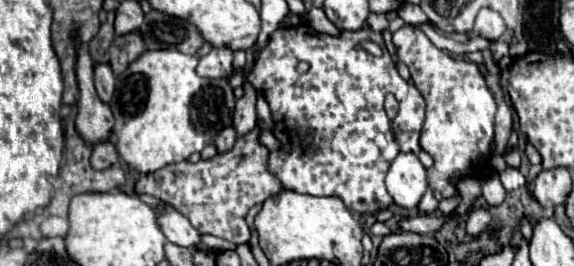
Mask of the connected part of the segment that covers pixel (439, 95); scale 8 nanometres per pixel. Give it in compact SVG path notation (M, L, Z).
M403 25L393 33L393 43L397 59L409 67L411 79L427 103L419 143L421 149L435 161L435 165L427 171L429 185L433 187L437 199L451 197L455 195L455 185L449 183L453 177L473 173L475 163L479 163L477 177L483 179L483 175L491 171L489 165L483 165L483 161L491 155L493 115L497 111L497 103L475 63L455 59L437 49L419 27Z

